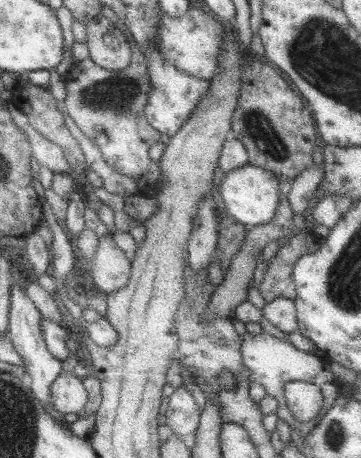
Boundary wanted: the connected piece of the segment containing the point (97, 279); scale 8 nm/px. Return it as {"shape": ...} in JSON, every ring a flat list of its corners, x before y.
{"shape":[[110,233,99,237,96,252,89,262,92,282,100,291,116,291,128,284,130,262,116,246]]}

